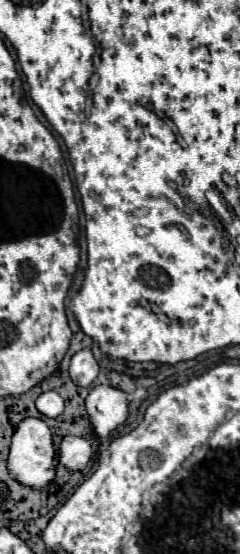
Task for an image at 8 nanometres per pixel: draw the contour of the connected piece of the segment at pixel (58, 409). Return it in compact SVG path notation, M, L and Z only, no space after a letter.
M46 391L36 399L36 409L46 417L58 417L64 411L64 401L56 391Z

